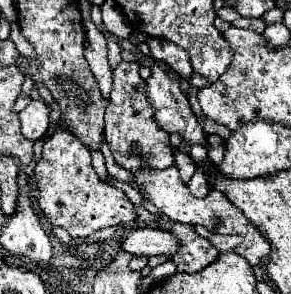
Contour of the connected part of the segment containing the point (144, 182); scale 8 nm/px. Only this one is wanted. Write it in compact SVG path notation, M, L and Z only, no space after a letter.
M176 165L168 167L168 169L150 169L150 167L140 167L136 173L132 173L132 181L134 185L140 189L140 193L156 205L158 211L162 211L168 219L172 221L178 221L178 223L190 223L190 225L204 225L206 229L210 229L212 233L230 233L230 235L240 235L244 241L240 247L236 247L234 251L240 253L242 257L248 259L250 265L256 265L260 263L262 257L266 257L270 253L270 245L266 243L266 239L260 233L260 231L252 225L244 217L244 215L238 215L238 207L236 205L230 205L230 201L224 197L224 193L212 189L204 199L198 199L194 197L186 183L180 179L180 173L176 169Z

